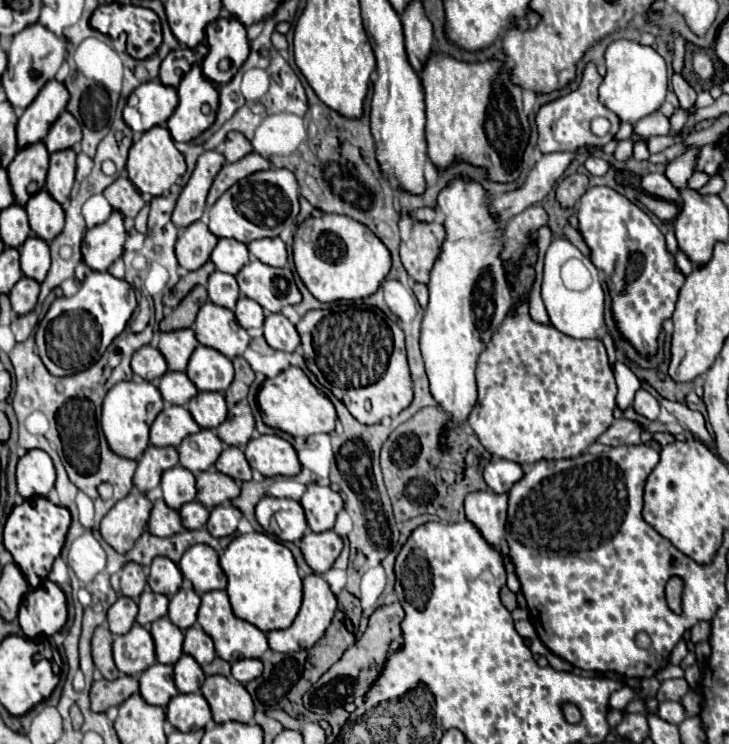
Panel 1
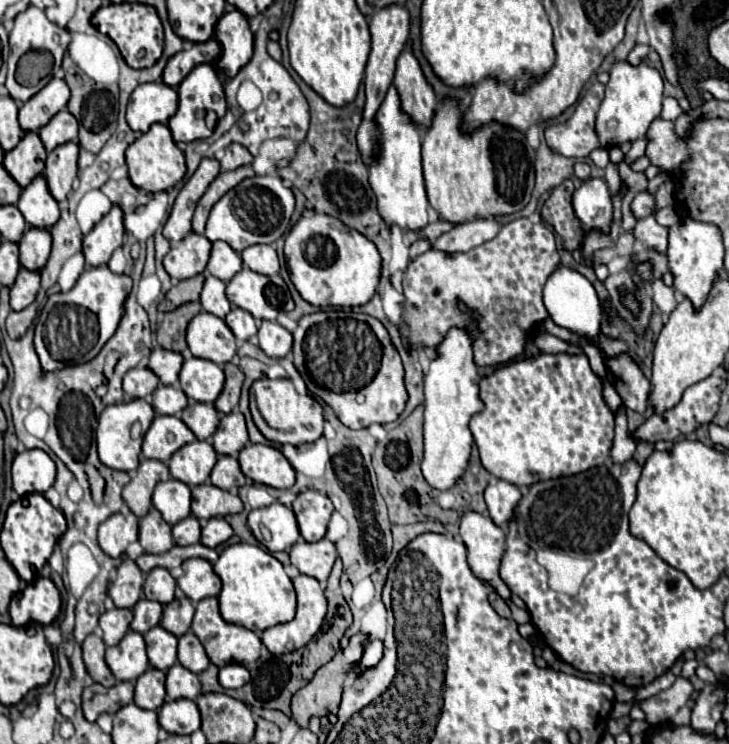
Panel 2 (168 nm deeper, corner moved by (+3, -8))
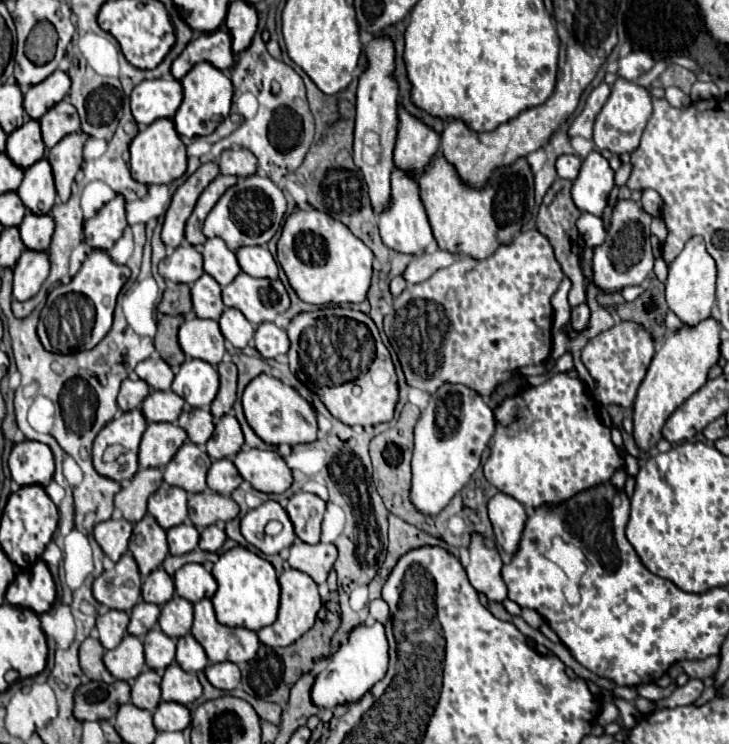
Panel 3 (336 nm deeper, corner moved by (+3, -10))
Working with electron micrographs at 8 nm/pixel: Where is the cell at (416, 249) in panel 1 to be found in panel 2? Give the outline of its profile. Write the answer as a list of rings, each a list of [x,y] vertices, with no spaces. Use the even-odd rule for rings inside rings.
[[[521,217],[503,225],[503,229],[497,233],[495,239],[485,241],[483,245],[473,247],[467,253],[447,253],[439,249],[425,251],[423,255],[409,261],[405,269],[405,277],[403,277],[403,295],[405,295],[403,337],[405,337],[407,347],[415,343],[435,347],[449,327],[465,325],[465,317],[461,317],[461,313],[457,313],[457,307],[455,307],[455,301],[461,299],[471,309],[477,309],[477,313],[481,313],[479,329],[473,331],[473,335],[477,337],[477,345],[473,345],[477,365],[499,365],[499,363],[513,361],[515,357],[523,353],[527,335],[541,321],[547,319],[545,305],[541,301],[541,291],[549,273],[553,273],[557,265],[559,265],[559,255],[557,255],[553,231],[547,225],[533,223],[527,217]]]

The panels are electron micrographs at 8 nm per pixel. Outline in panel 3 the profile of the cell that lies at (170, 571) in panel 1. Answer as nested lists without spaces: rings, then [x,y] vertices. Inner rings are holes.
[[[157,567],[149,573],[149,577],[143,581],[143,587],[141,587],[141,595],[147,603],[155,603],[155,605],[165,605],[175,593],[175,587],[173,587],[173,579],[171,575]]]

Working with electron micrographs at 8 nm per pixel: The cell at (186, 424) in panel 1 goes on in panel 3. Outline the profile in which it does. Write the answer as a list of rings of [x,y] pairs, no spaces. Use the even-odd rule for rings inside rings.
[[[149,423],[139,445],[139,465],[163,469],[185,441],[187,435],[181,427],[173,423]]]

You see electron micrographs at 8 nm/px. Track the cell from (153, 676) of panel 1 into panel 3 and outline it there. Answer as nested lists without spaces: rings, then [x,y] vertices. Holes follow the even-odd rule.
[[[143,671],[131,687],[131,703],[139,709],[155,711],[161,701],[161,677],[155,671]]]

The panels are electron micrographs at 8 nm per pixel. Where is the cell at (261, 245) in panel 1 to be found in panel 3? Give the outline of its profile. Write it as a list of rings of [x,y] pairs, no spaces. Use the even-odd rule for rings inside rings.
[[[265,245],[259,247],[241,247],[237,253],[237,261],[243,273],[251,277],[267,277],[267,279],[277,279],[277,263],[271,257],[269,249]]]

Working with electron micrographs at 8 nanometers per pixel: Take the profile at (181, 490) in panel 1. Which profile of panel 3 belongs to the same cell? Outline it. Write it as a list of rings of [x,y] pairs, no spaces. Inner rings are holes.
[[[163,483],[147,503],[147,511],[163,529],[177,527],[187,521],[187,493],[181,487]]]

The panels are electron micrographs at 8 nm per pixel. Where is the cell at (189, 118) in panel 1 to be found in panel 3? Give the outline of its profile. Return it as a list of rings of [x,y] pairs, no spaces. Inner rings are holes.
[[[197,63],[197,67],[193,67],[185,75],[185,79],[181,79],[181,85],[183,85],[183,103],[179,105],[173,117],[177,133],[189,139],[211,135],[219,125],[219,121],[230,114],[231,97],[233,97],[231,79],[211,63]]]

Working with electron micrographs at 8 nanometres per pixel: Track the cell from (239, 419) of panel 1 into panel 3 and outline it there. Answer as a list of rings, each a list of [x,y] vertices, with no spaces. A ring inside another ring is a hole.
[[[223,415],[217,425],[215,425],[215,433],[211,435],[211,439],[207,441],[207,455],[211,459],[233,459],[237,455],[237,451],[243,445],[243,433],[241,427],[235,419],[235,415]]]

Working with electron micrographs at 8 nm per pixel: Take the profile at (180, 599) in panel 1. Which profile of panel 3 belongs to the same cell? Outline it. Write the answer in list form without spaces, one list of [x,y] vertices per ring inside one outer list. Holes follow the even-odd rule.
[[[175,595],[171,601],[163,605],[159,615],[159,627],[171,639],[179,639],[187,635],[191,623],[193,623],[193,605],[187,599]]]

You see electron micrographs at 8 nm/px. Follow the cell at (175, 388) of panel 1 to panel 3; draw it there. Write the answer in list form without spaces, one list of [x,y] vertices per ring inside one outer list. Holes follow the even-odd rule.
[[[151,391],[145,397],[145,401],[141,405],[141,411],[143,411],[143,417],[149,423],[151,421],[173,423],[173,421],[177,421],[183,403],[185,401],[179,395],[175,395],[173,391]]]

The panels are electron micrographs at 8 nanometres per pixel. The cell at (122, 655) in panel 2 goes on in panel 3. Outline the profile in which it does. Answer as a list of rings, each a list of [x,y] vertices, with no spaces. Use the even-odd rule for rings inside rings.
[[[125,635],[123,641],[119,643],[119,647],[115,647],[111,651],[105,651],[103,659],[105,659],[105,667],[109,669],[109,673],[115,679],[133,681],[145,665],[143,643],[141,643],[139,637]]]

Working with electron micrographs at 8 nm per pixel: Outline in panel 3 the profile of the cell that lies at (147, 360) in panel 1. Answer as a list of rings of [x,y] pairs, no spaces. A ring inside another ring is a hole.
[[[125,379],[121,383],[121,391],[119,391],[119,397],[117,397],[117,405],[121,411],[131,411],[131,409],[137,409],[143,399],[147,397],[149,393],[149,385],[141,379]]]

